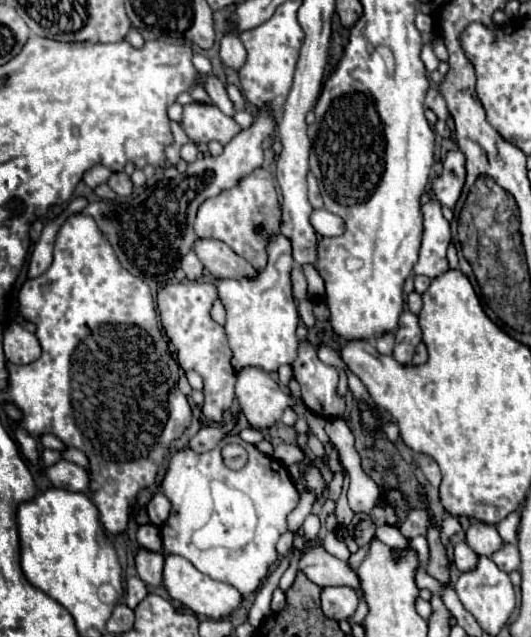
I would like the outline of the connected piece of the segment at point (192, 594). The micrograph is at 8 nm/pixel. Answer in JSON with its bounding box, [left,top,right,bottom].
[164,555,244,619]

